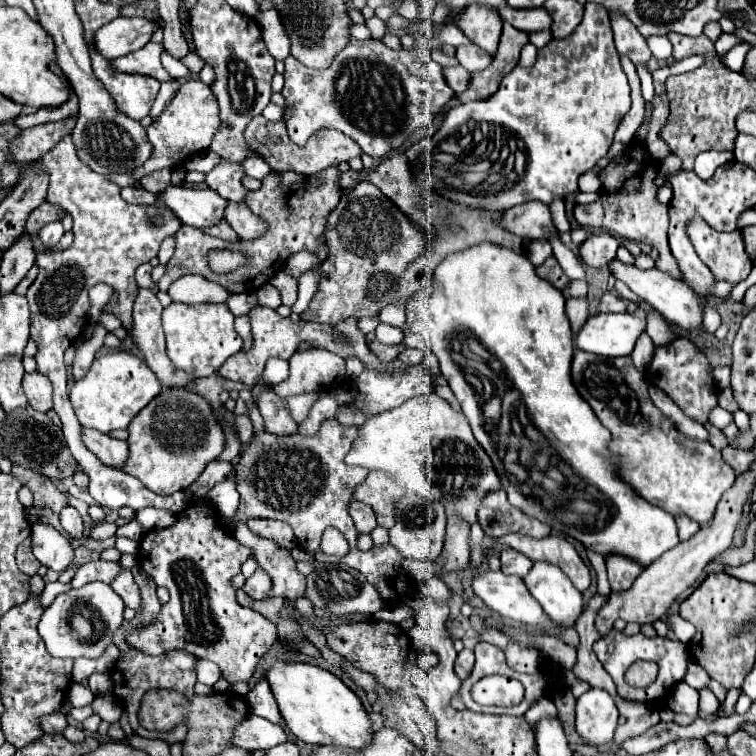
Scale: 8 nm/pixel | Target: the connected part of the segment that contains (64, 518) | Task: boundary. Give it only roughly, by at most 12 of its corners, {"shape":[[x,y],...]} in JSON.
{"shape":[[73,506],[61,510],[61,526],[79,542],[83,520]]}

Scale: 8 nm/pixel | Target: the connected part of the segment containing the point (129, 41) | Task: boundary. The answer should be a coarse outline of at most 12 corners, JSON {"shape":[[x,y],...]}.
{"shape":[[115,18],[97,30],[93,48],[121,58],[151,40],[155,22]]}

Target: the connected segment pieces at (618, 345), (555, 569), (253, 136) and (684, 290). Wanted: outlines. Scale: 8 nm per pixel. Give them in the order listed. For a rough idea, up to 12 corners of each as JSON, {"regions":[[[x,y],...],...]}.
{"regions":[[[593,314],[575,346],[609,358],[633,352],[645,320]],[[535,562],[523,582],[551,620],[571,626],[581,592],[559,566]],[[251,118],[249,150],[273,172],[317,174],[361,148],[337,130],[295,146],[285,122]],[[619,258],[611,274],[667,322],[701,324],[695,292],[671,274]]]}

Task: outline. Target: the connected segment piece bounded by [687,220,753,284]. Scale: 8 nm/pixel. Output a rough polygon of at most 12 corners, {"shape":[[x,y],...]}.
{"shape":[[703,220],[687,232],[717,280],[739,284],[753,264],[739,230]]}

